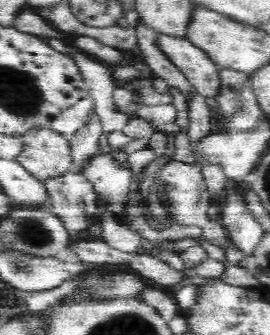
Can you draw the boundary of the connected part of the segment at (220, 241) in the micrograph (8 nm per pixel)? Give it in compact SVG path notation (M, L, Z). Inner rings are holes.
M171 161L159 173L157 182L161 181L166 185L167 200L171 203L171 213L164 219L170 226L174 222L183 225L194 225L203 230L203 238L207 239L213 246L219 246L225 251L227 264L243 265L248 262L249 254L241 250L238 244L234 244L230 239L230 232L221 224L220 219L211 218L209 206L211 194L208 192L207 185L199 170L199 164L190 165L179 161Z

